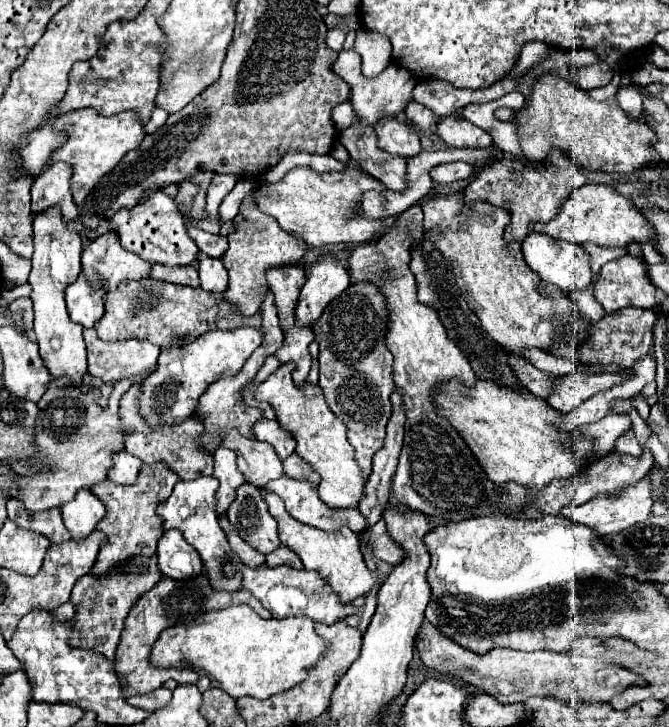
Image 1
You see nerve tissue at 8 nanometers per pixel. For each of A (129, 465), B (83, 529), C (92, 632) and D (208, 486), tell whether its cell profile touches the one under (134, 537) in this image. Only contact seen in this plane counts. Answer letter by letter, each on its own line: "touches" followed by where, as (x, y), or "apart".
A: touches (129, 483)
B: touches (102, 503)
C: touches (120, 562)
D: touches (163, 501)

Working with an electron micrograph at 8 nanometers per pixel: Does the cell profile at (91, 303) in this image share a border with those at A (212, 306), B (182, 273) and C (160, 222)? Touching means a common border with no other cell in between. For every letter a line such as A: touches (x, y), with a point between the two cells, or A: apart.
A: touches (104, 311)
B: apart
C: apart

